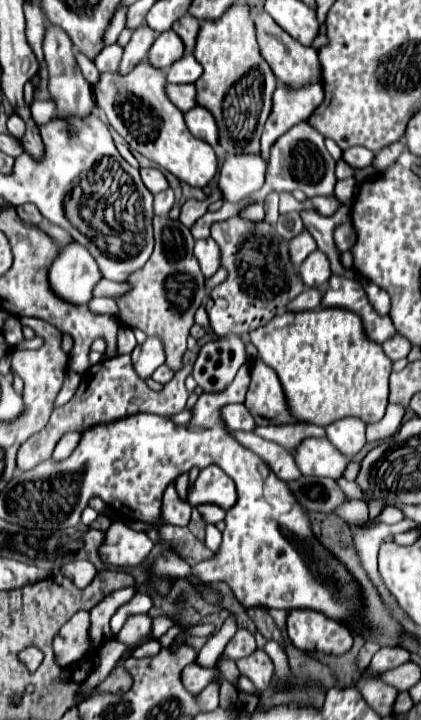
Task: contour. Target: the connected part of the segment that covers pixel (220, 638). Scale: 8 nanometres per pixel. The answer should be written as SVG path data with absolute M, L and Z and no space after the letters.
M228 616L228 620L222 624L222 628L220 628L216 634L212 634L210 640L204 644L204 648L198 652L196 662L198 662L200 666L206 666L206 668L214 666L216 660L220 658L224 646L228 644L228 640L236 634L236 630L238 630L238 626L236 626L236 622L234 622L234 616Z

